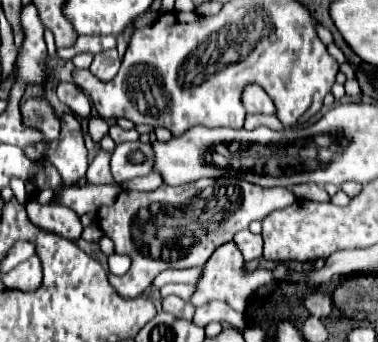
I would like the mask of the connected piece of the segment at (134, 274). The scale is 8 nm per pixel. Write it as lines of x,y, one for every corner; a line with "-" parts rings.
203,178
199,182
185,184
185,186
161,184
153,192
125,190
117,196
117,200
111,206
99,208
99,224
105,230
105,234
115,242
115,252
127,254
133,262
131,270
127,274
117,276
117,278
109,278
109,282
125,298
141,296
159,272
163,272
167,268
205,266
205,262
209,260
213,250
217,250
225,242
231,242
239,230
249,228
249,224
253,220
263,220
273,210
281,210
285,206
291,206
295,200
297,200
297,196
289,188
281,188
281,186
261,188
261,186
249,184
241,178

